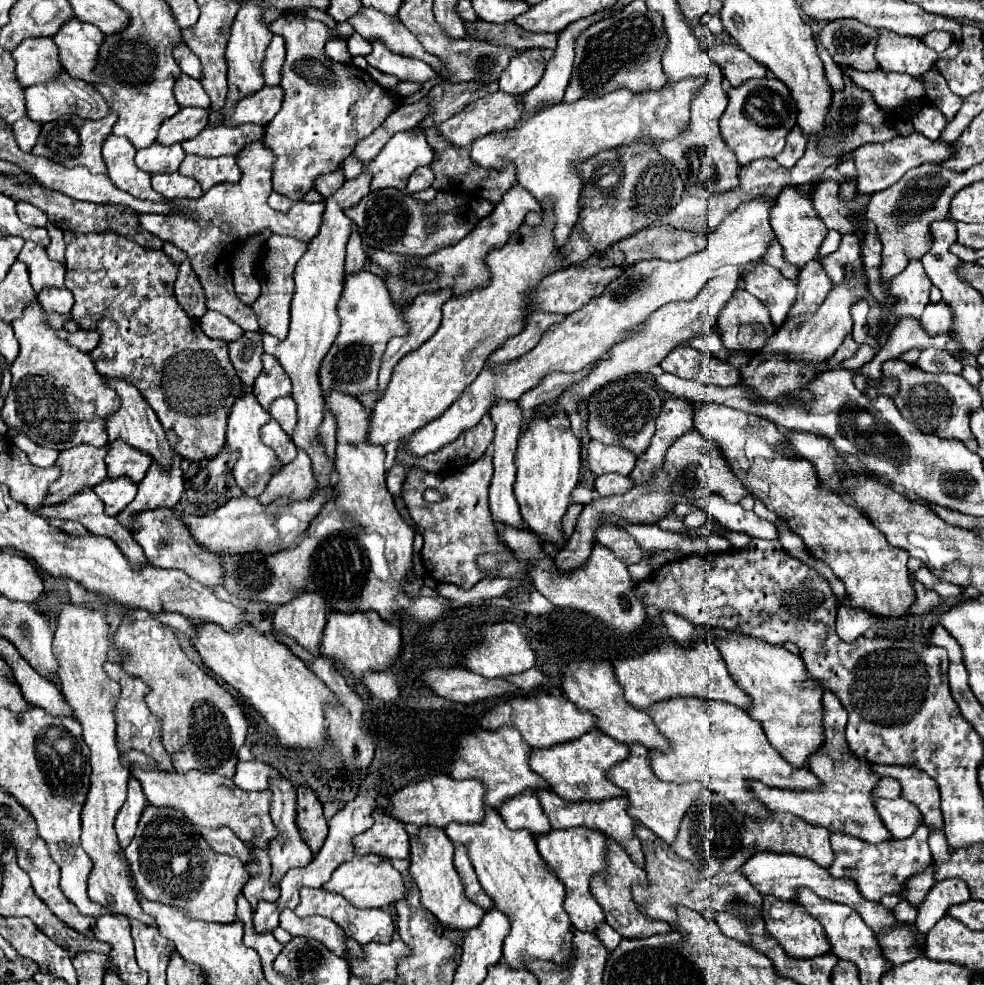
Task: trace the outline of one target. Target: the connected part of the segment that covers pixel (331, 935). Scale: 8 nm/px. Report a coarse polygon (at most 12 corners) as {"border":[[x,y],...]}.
{"border":[[286,908],[280,926],[292,936],[314,938],[342,956],[346,934],[330,918],[300,916]]}

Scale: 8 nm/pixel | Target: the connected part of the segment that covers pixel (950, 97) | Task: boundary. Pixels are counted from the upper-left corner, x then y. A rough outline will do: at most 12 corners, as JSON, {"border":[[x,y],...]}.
{"border":[[932,68],[922,82],[924,100],[952,120],[962,100],[950,92],[944,76]]}

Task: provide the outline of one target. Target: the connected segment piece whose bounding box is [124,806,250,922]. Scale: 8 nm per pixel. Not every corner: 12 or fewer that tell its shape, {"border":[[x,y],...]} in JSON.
{"border":[[148,806],[124,850],[148,900],[236,920],[246,864]]}

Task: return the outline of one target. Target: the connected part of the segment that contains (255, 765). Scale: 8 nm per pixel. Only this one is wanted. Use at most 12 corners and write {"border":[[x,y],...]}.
{"border":[[258,760],[236,764],[242,790],[266,790],[276,768]]}

